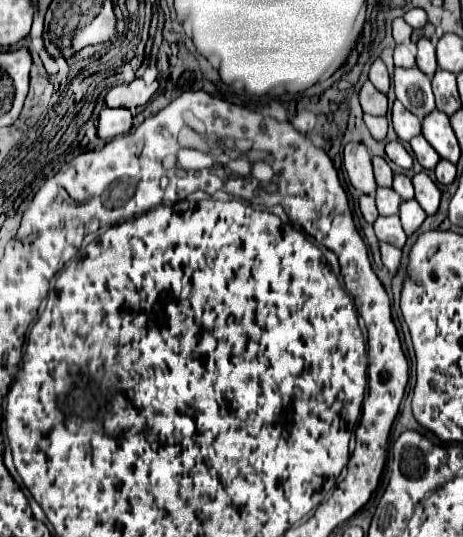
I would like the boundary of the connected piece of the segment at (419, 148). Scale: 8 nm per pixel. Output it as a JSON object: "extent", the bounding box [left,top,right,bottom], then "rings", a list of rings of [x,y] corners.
{"extent":[409,135,441,169],"rings":[[[423,135],[413,137],[409,143],[411,143],[411,149],[413,149],[413,153],[415,153],[417,161],[419,161],[425,169],[433,169],[433,167],[437,165],[437,161],[441,159],[441,157],[433,151],[433,147],[425,141],[425,137],[423,137]]]}

